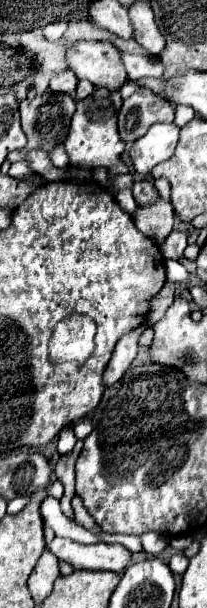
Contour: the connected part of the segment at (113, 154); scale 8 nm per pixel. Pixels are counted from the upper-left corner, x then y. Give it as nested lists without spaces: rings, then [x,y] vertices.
[[[96,88],[88,98],[76,102],[76,112],[72,116],[70,134],[64,142],[64,148],[70,158],[70,166],[92,170],[98,166],[106,166],[110,170],[110,176],[128,172],[128,166],[120,160],[120,154],[124,152],[124,142],[118,136],[116,118],[122,106],[122,98],[118,90],[108,88]]]

